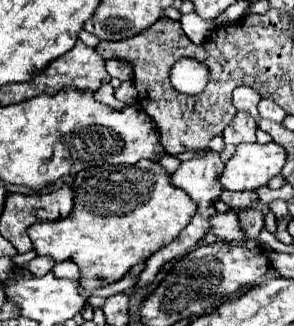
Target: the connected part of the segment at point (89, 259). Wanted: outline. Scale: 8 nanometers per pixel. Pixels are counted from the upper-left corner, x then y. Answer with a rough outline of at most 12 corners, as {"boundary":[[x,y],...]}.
{"boundary":[[150,160],[80,170],[28,228],[88,292],[172,242],[196,204]]}

